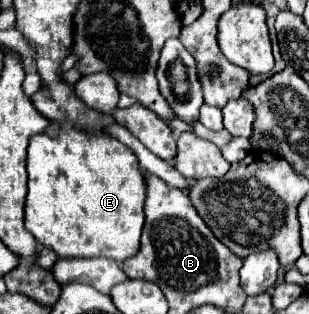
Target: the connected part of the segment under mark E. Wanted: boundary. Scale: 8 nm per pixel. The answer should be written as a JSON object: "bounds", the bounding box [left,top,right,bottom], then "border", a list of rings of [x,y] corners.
{"bounds":[26,126,146,262],"border":[[[72,126],[68,128],[58,128],[58,132],[52,136],[52,132],[42,132],[32,136],[30,146],[28,146],[28,160],[26,160],[26,168],[28,168],[28,196],[26,196],[26,230],[36,238],[38,244],[54,250],[58,254],[58,258],[110,258],[116,262],[124,262],[128,258],[132,258],[138,250],[140,250],[140,239],[142,233],[142,224],[144,224],[144,196],[146,196],[146,182],[144,182],[144,174],[138,166],[138,158],[134,156],[134,152],[124,146],[122,142],[118,142],[116,138],[106,138],[106,136],[92,136],[86,134],[82,130],[76,130]]]}

